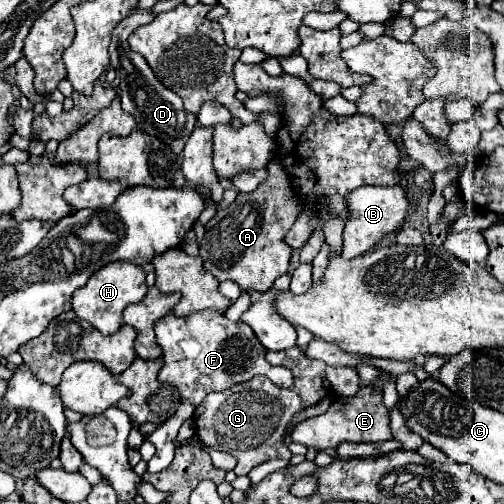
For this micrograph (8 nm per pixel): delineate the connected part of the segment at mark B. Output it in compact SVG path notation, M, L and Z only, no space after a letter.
M360 186L348 194L350 218L344 226L344 250L342 258L352 260L354 256L366 254L374 248L386 234L398 232L406 218L416 210L418 202L408 198L408 192L402 186Z

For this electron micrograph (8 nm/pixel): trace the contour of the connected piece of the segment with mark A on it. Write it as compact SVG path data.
M276 158L268 164L268 180L250 194L238 194L236 202L224 210L218 210L206 224L206 234L200 242L200 258L204 268L218 280L232 280L242 290L268 292L274 280L288 272L290 252L284 242L286 232L292 228L300 214L300 204L290 188L288 176Z

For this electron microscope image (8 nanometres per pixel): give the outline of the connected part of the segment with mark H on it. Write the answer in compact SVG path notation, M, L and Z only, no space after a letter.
M112 262L100 270L96 270L96 274L90 276L88 284L74 292L72 306L74 306L74 312L82 320L90 322L96 330L100 330L104 334L112 334L122 326L122 310L128 304L140 302L144 298L146 290L148 290L146 274L140 266L136 266L132 262Z

